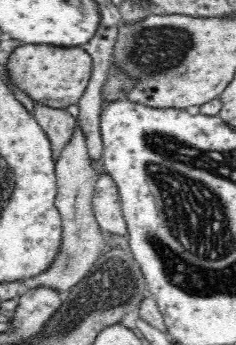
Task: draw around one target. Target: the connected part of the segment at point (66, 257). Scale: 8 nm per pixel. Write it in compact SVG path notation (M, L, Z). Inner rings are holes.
M76 119L74 134L70 141L66 143L60 158L56 160L56 197L55 206L59 209L62 221L62 241L60 249L54 257L54 261L48 265L48 269L26 277L22 281L24 287L32 289L38 285L45 285L52 289L57 289L62 295L66 294L76 283L82 281L83 277L88 275L92 265L101 255L105 246L105 237L103 231L97 223L92 207L92 197L95 191L95 185L98 177L105 173L104 165L101 161L90 158L88 146L86 143L86 134L80 128L80 122Z

